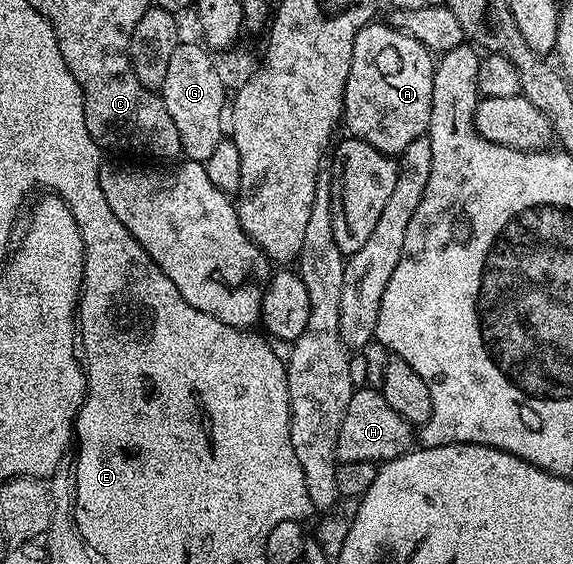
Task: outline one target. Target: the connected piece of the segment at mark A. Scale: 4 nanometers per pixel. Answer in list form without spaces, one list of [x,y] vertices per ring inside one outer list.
[[[371,23],[365,25],[364,28],[358,32],[356,39],[352,43],[352,67],[348,71],[348,83],[342,96],[344,125],[350,128],[349,132],[353,134],[353,136],[359,137],[364,143],[372,143],[372,147],[376,147],[381,153],[401,155],[408,147],[408,143],[412,143],[417,137],[423,136],[430,128],[430,112],[432,111],[432,99],[434,98],[434,67],[436,57],[435,54],[424,47],[424,43],[412,39],[412,35],[401,33],[399,29],[392,28],[388,23],[378,24],[379,23]]]

